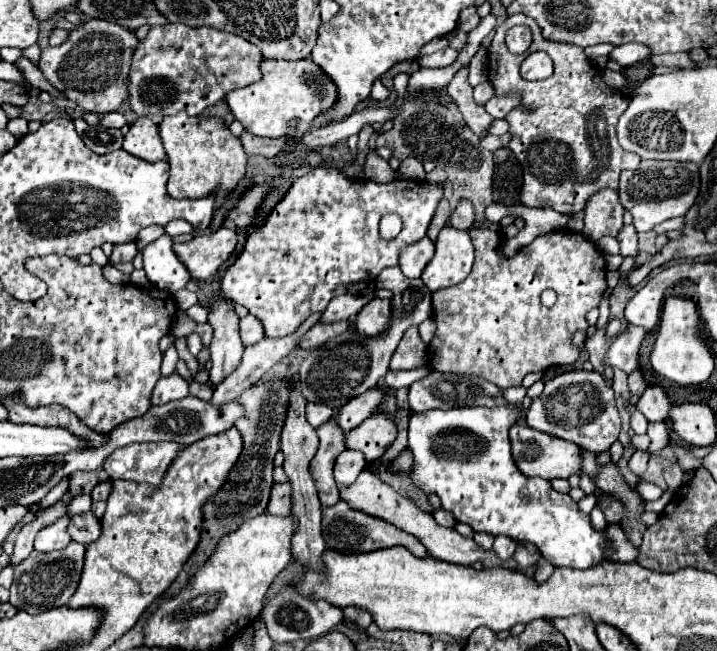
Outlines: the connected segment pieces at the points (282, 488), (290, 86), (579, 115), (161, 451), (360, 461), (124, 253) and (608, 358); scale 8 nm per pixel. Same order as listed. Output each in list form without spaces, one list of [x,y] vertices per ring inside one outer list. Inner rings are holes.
[[[289,482],[275,483],[270,494],[270,502],[268,502],[268,512],[272,516],[288,516],[291,512],[292,487]]]
[[[310,58],[294,62],[264,60],[260,70],[262,78],[258,82],[238,88],[226,96],[236,120],[240,120],[254,136],[294,138],[294,132],[306,132],[306,128],[312,128],[312,120],[336,102],[336,86]]]
[[[514,14],[496,28],[492,46],[488,48],[488,60],[488,78],[494,84],[494,94],[522,94],[522,104],[512,110],[506,120],[514,136],[508,148],[516,154],[524,170],[520,194],[524,206],[554,208],[556,212],[572,216],[586,206],[586,200],[594,192],[602,188],[616,190],[622,170],[638,168],[640,156],[622,150],[616,138],[616,122],[628,108],[628,100],[604,84],[600,70],[588,62],[582,48],[548,42],[532,18]],[[518,24],[532,26],[532,44],[524,54],[512,54],[506,46],[506,32]],[[536,50],[548,52],[554,62],[554,74],[542,82],[528,82],[520,76],[520,64]]]
[[[146,442],[122,446],[104,460],[104,470],[112,480],[146,482],[158,488],[180,450],[182,444],[178,442]]]
[[[344,450],[344,452],[336,458],[334,478],[336,478],[338,484],[352,484],[364,468],[366,468],[366,460],[364,460],[362,452]]]
[[[134,242],[118,244],[118,246],[114,246],[114,252],[112,252],[110,260],[112,262],[132,262],[136,254],[138,254],[138,246]]]
[[[628,324],[628,330],[618,336],[613,342],[604,359],[604,365],[620,367],[625,373],[630,374],[639,367],[640,342],[644,340],[646,330],[640,326]]]

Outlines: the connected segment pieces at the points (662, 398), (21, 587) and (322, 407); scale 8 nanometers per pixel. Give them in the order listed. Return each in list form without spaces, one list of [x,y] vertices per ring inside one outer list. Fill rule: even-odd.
[[[650,386],[638,400],[638,410],[650,420],[650,422],[662,422],[664,416],[670,414],[670,402],[668,396],[662,392],[660,386]]]
[[[72,542],[64,550],[56,550],[56,552],[46,552],[46,554],[32,552],[26,560],[22,560],[14,568],[14,582],[10,586],[10,594],[12,594],[10,604],[14,604],[18,610],[32,610],[32,612],[42,612],[68,604],[68,600],[76,592],[82,574],[84,552],[86,548],[78,542]]]
[[[306,404],[306,420],[310,422],[310,426],[318,428],[322,426],[326,420],[330,420],[330,416],[334,414],[334,410],[330,410],[326,404]]]

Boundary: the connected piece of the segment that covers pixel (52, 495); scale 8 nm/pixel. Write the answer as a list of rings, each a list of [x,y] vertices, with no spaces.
[[[64,476],[62,482],[58,482],[58,484],[56,484],[56,486],[38,502],[38,506],[44,506],[44,508],[46,508],[46,506],[52,506],[54,502],[58,502],[58,500],[62,498],[64,492],[66,492],[66,476]]]

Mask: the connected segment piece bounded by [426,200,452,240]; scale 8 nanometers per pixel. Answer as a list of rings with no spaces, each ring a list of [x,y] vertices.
[[[442,200],[442,202],[438,204],[438,210],[436,210],[436,214],[434,214],[434,220],[430,222],[430,228],[428,228],[428,234],[426,234],[426,236],[428,236],[430,240],[436,240],[440,228],[448,224],[450,216],[452,216],[452,206],[448,204],[448,200]]]

